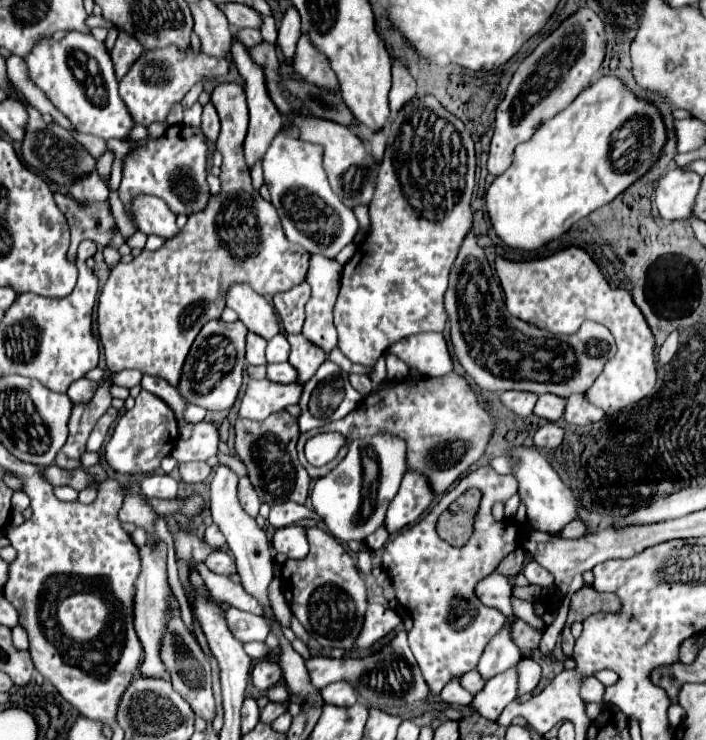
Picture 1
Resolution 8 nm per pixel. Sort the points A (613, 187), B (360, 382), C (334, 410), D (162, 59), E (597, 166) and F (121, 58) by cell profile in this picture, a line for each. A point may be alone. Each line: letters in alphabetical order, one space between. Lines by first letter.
A E
B
C
D
F

